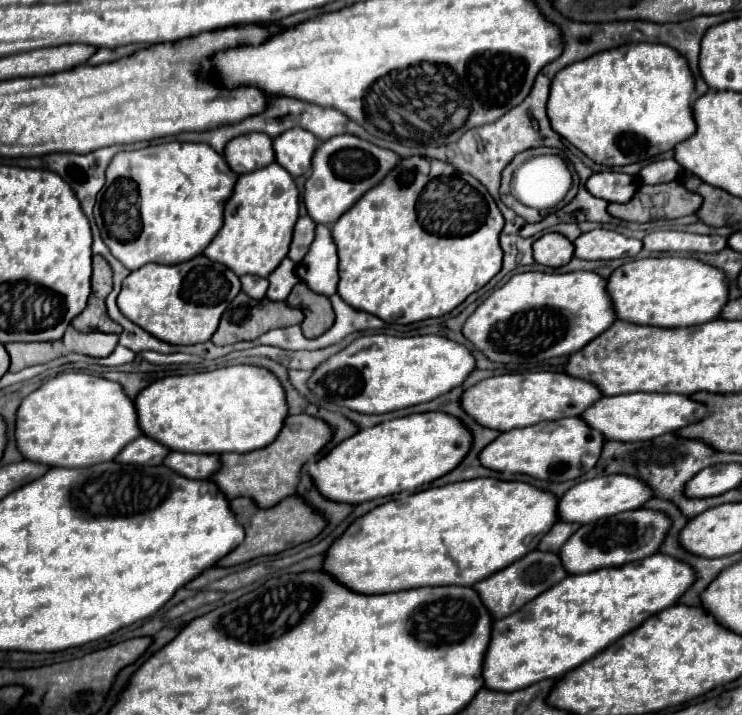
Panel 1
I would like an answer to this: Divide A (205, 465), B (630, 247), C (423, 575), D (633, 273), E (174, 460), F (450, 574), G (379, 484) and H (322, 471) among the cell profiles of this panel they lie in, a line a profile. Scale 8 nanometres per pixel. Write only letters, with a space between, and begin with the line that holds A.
A E
B
C F
D
G H

